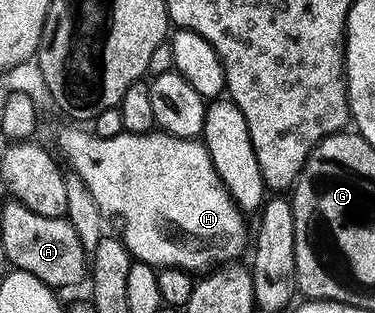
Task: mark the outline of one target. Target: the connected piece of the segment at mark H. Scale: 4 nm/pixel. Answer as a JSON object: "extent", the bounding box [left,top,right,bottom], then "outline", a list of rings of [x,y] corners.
{"extent":[57,124,246,272],"outline":[[[69,124],[66,130],[58,132],[57,146],[61,149],[62,155],[60,154],[60,157],[62,159],[65,157],[73,165],[70,166],[72,173],[78,174],[83,180],[83,184],[87,184],[87,189],[90,190],[91,196],[95,196],[95,204],[99,204],[102,215],[109,216],[109,214],[114,214],[115,217],[121,218],[119,237],[136,261],[145,262],[148,266],[154,268],[175,266],[179,270],[205,272],[210,268],[216,267],[218,264],[232,263],[234,260],[241,258],[240,254],[245,250],[246,215],[243,213],[241,207],[233,201],[233,198],[227,192],[227,188],[219,180],[219,176],[211,164],[211,156],[207,152],[204,141],[198,140],[197,138],[171,136],[164,132],[150,132],[148,134],[127,134],[123,132],[119,136],[101,138],[88,129],[82,128],[80,125]]]}

